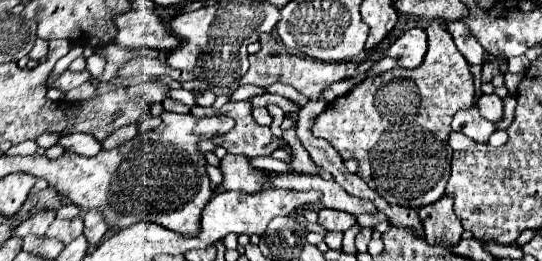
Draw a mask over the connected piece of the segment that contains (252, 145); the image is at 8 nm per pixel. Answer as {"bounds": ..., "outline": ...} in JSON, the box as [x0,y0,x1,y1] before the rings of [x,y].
{"bounds":[215,102,291,158],"outline":[[[229,102],[219,110],[235,120],[235,128],[223,136],[215,136],[215,144],[223,146],[231,154],[243,156],[267,156],[277,148],[287,148],[291,158],[291,148],[283,138],[275,138],[267,126],[259,126],[251,116],[251,104]]]}

